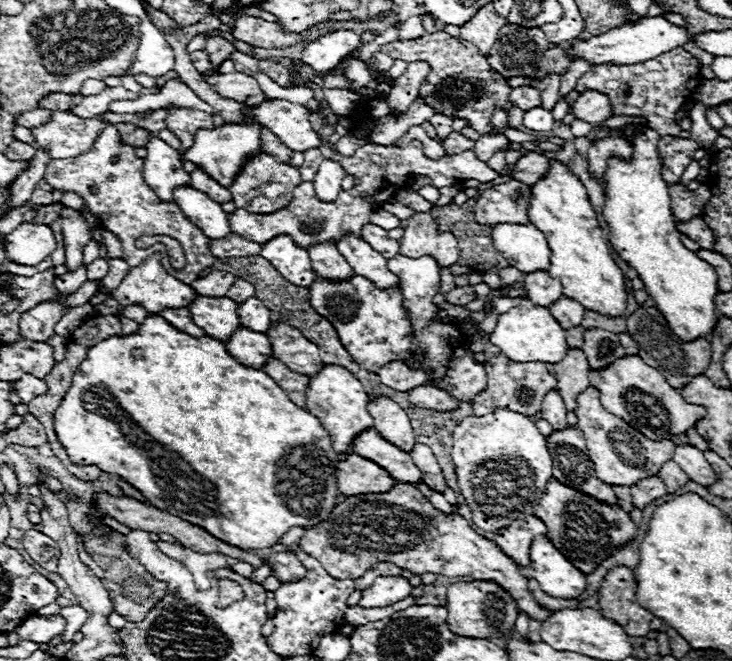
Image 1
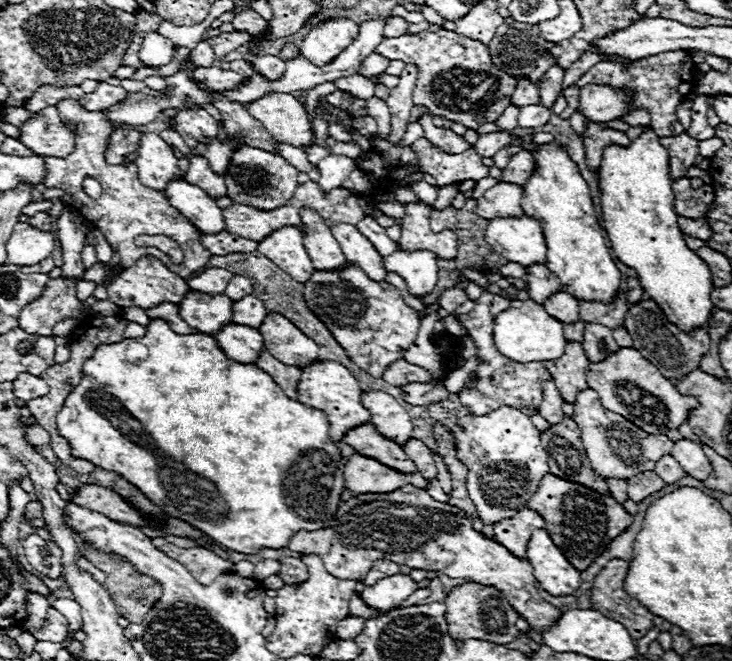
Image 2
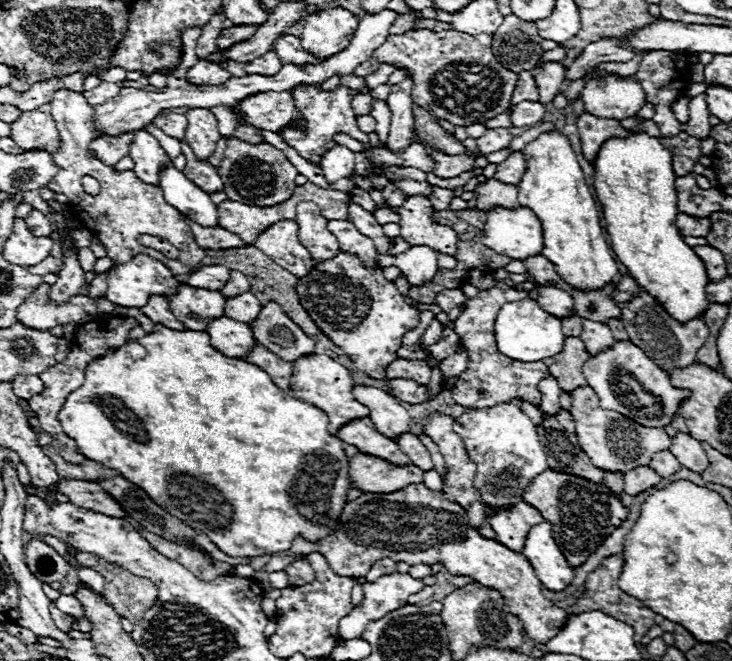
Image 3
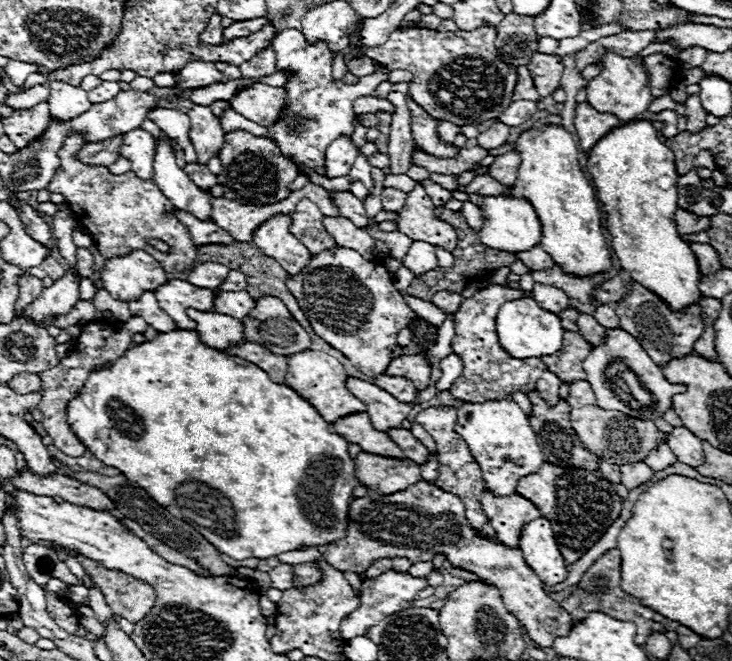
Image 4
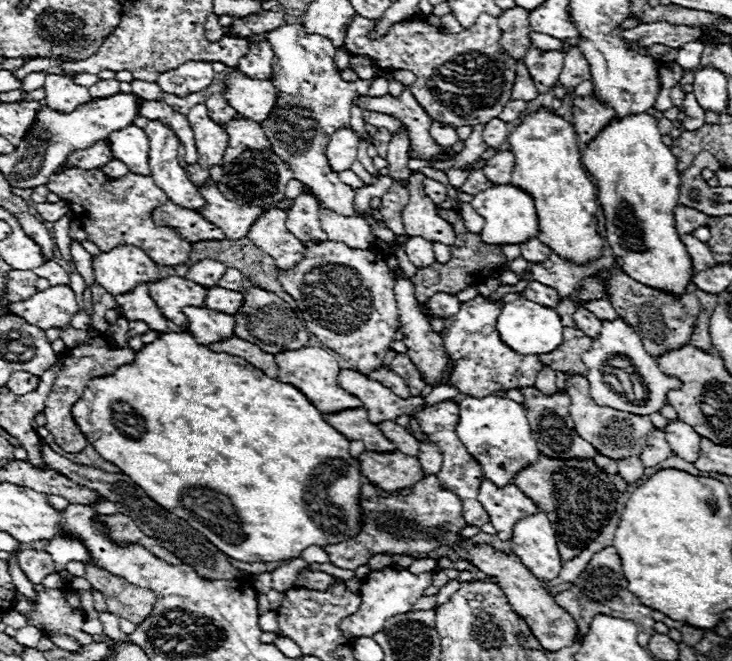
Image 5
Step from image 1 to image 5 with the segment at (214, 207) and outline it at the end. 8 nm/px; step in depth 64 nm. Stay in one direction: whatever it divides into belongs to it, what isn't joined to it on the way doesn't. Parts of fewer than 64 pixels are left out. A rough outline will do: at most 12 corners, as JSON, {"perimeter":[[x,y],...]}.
{"perimeter":[[160,120],[142,128],[148,166],[172,202],[198,210],[202,196],[178,164],[180,140]]}

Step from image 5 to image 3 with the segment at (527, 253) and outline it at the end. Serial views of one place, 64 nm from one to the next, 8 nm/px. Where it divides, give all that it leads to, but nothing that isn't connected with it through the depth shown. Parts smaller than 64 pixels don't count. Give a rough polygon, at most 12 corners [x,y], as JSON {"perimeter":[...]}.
{"perimeter":[[542,254],[524,262],[536,286],[560,280],[554,264]]}

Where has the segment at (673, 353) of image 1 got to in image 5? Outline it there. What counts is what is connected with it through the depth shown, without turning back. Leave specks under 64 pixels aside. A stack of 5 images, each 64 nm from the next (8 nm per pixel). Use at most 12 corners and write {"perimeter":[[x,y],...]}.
{"perimeter":[[626,272],[606,298],[658,356],[690,340],[700,312],[690,280],[676,298]]}

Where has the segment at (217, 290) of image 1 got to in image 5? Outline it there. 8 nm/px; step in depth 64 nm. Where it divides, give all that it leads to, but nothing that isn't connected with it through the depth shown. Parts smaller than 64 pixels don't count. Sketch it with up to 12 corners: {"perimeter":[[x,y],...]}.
{"perimeter":[[204,258],[188,266],[186,278],[200,286],[216,286],[222,266]]}

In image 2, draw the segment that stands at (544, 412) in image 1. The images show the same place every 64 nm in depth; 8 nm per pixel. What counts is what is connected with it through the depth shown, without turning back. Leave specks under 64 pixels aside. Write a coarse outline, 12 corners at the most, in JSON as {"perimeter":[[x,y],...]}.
{"perimeter":[[554,380],[542,384],[538,414],[550,424],[564,418],[562,396]]}

